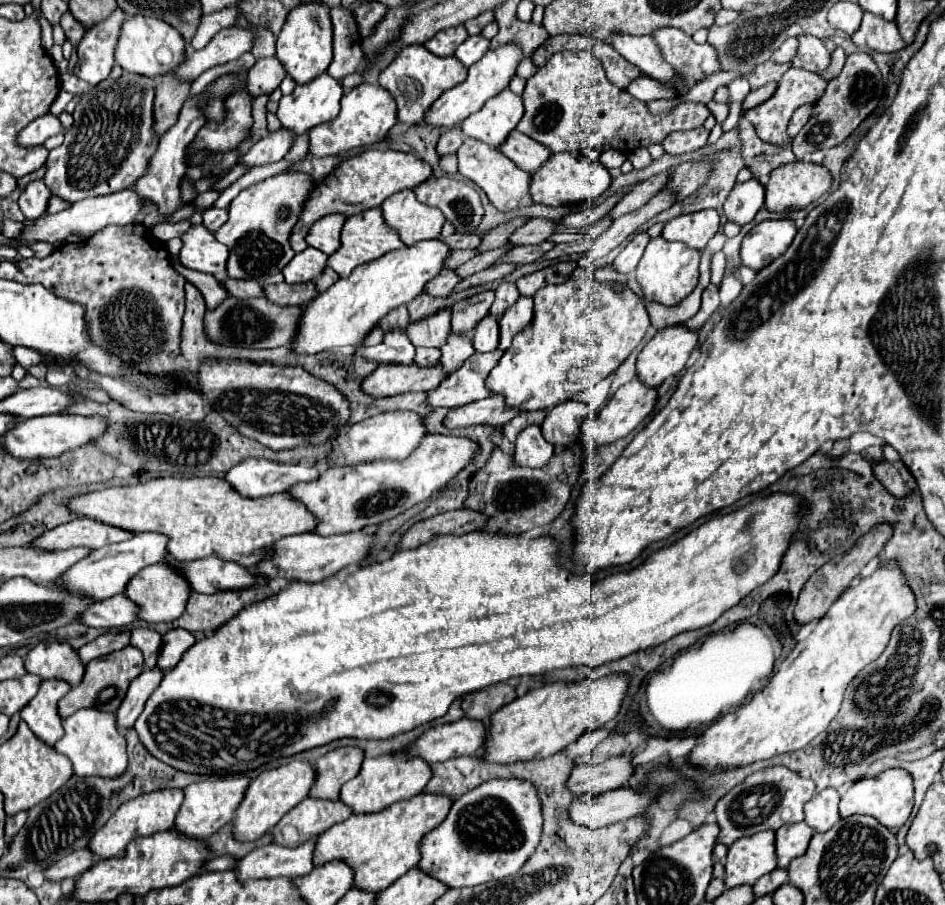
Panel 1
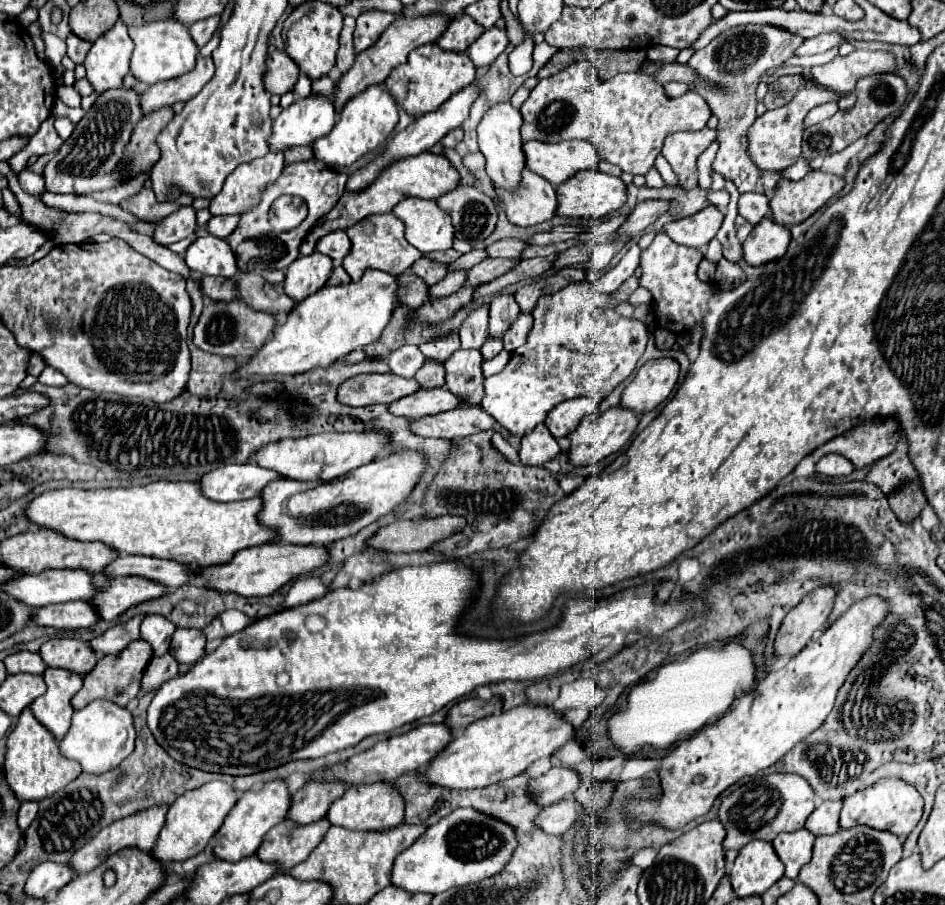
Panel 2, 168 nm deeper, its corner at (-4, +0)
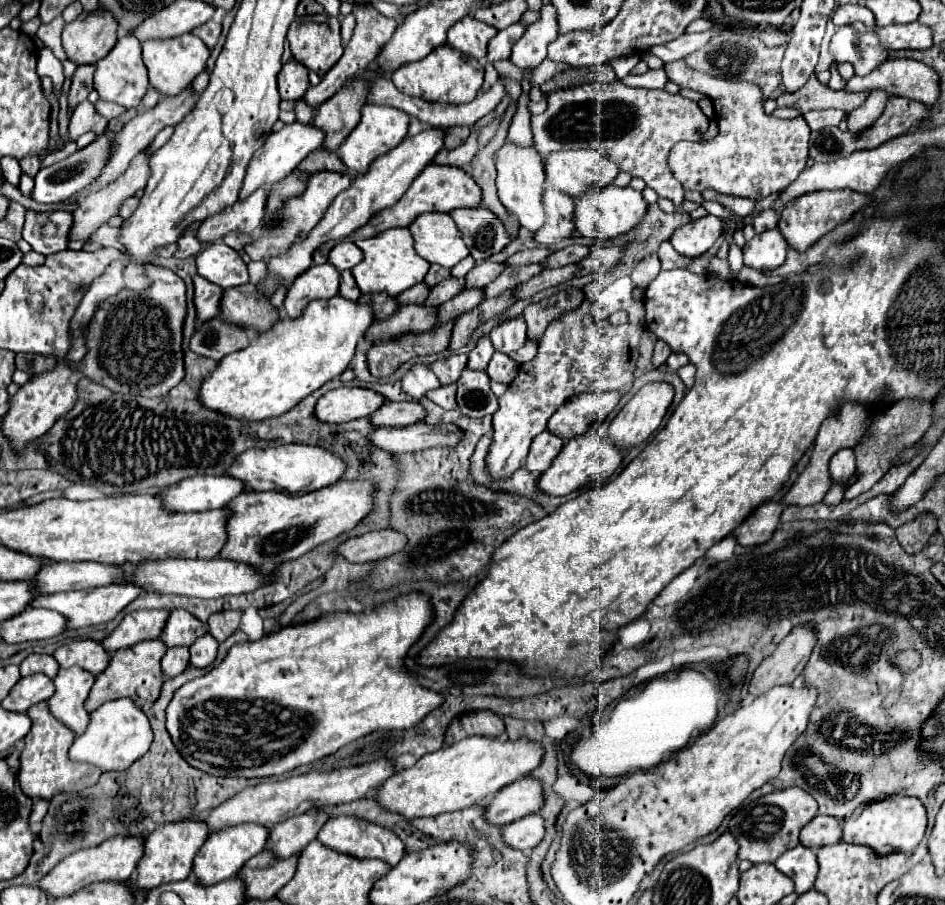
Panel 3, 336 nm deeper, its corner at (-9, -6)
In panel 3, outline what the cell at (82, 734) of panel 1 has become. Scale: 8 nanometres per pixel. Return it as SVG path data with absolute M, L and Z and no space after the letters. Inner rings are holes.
M119 698L105 702L95 712L89 714L89 726L85 734L77 736L69 748L69 758L73 762L89 762L99 766L103 772L127 770L137 758L141 758L153 740L153 732L147 716L129 698Z

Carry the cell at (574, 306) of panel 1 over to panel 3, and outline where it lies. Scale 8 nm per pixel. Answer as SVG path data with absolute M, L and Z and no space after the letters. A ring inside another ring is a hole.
M581 310L565 312L561 320L553 320L549 328L543 332L539 340L539 352L533 358L533 362L519 366L519 376L515 376L513 384L509 384L507 392L499 396L499 408L493 414L493 444L487 454L487 468L497 478L511 476L517 468L523 466L529 446L537 434L541 434L547 428L547 420L555 414L559 406L565 404L565 400L577 396L577 394L591 394L591 392L613 392L621 390L625 392L633 380L635 380L635 368L639 360L639 334L641 330L633 324L611 324L609 320L587 320L587 312Z

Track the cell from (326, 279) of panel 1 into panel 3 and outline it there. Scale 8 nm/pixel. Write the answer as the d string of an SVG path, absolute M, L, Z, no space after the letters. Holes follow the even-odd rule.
M343 270L341 272L341 286L339 286L339 294L343 298L349 298L349 300L357 300L361 296L361 290L357 288L355 284L355 278L351 274L351 270Z

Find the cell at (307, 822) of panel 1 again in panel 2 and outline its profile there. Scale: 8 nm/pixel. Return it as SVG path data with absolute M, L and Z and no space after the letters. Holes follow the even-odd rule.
M324 818L308 826L296 826L288 820L282 820L264 836L264 842L256 850L256 856L262 862L276 864L278 870L284 874L308 858L308 854L320 842L328 828L330 826Z

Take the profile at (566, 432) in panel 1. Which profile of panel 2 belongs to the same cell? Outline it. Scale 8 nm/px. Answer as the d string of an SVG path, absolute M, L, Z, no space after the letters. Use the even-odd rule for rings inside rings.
M586 396L564 400L548 412L544 424L554 438L562 438L562 436L568 436L586 414L592 414L596 410L598 410L598 404Z

